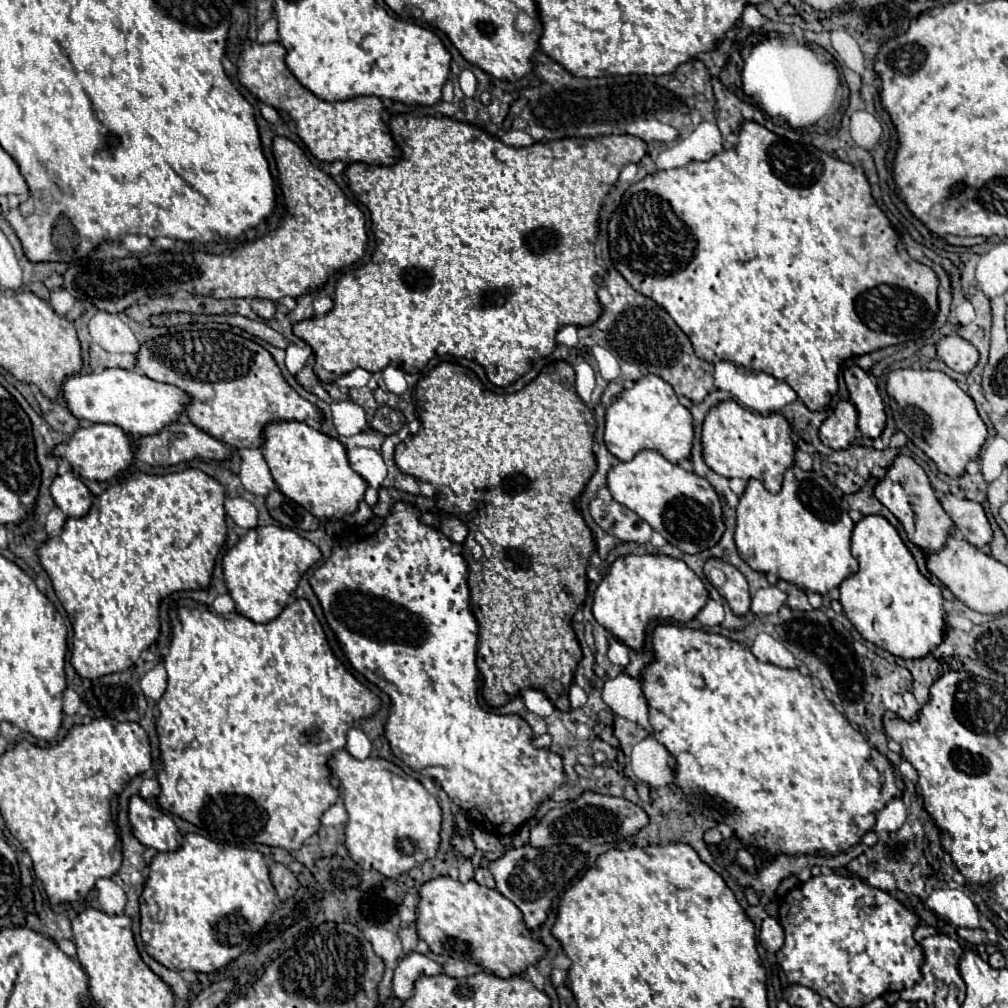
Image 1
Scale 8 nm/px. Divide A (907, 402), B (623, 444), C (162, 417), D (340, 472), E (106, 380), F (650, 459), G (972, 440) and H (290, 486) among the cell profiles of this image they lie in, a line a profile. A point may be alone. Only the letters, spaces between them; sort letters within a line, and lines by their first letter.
A G
B
C E
D H
F

